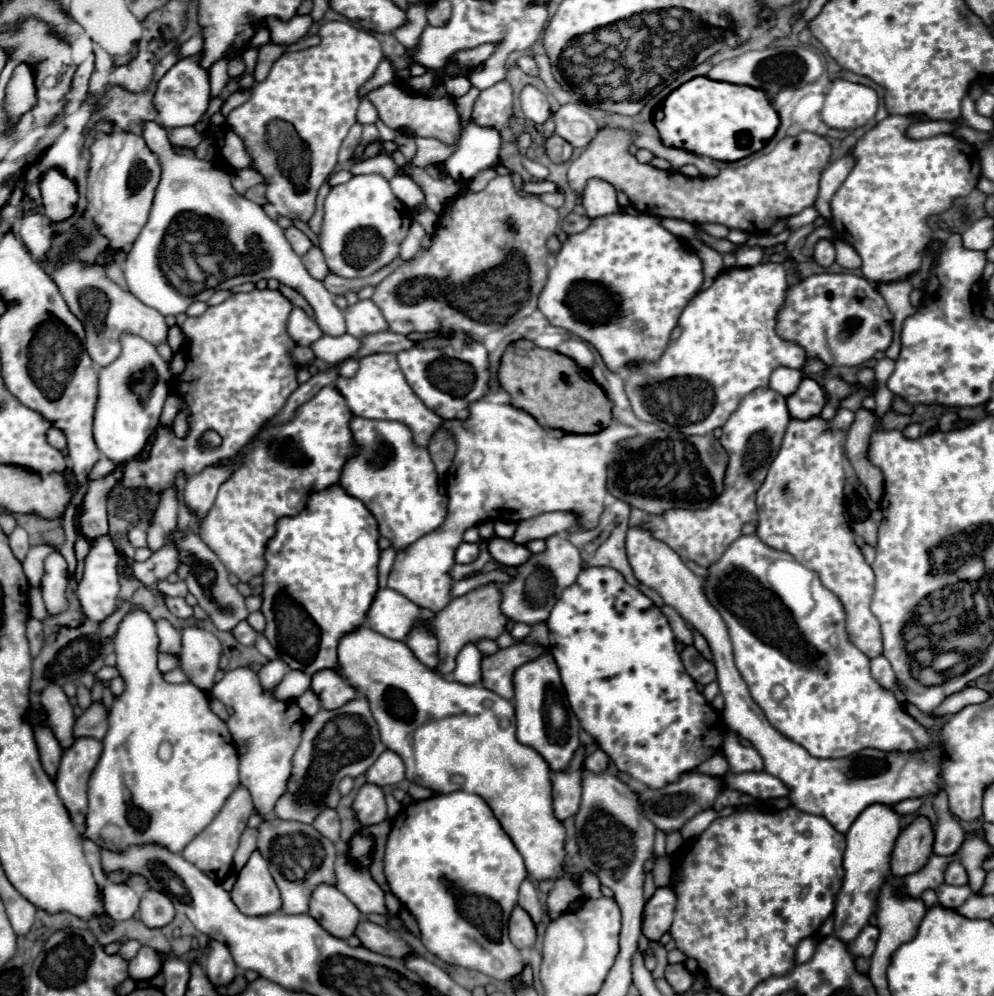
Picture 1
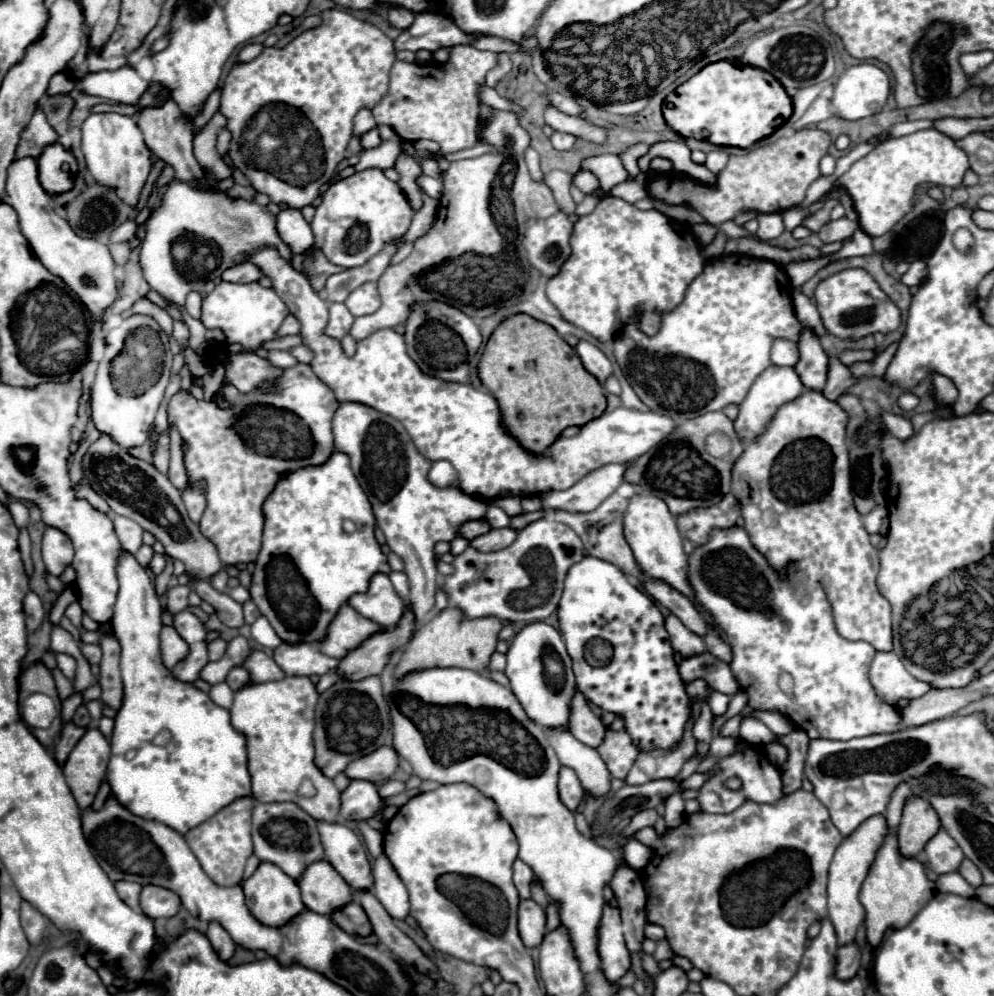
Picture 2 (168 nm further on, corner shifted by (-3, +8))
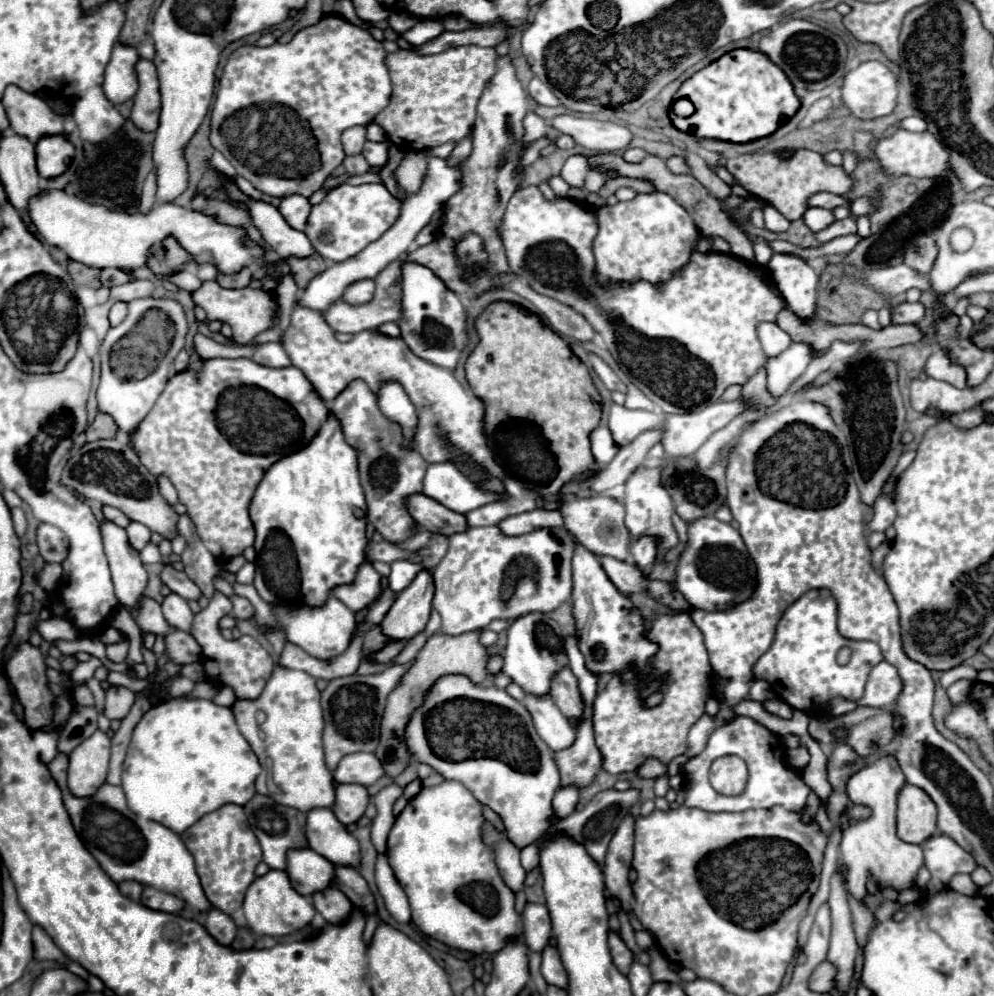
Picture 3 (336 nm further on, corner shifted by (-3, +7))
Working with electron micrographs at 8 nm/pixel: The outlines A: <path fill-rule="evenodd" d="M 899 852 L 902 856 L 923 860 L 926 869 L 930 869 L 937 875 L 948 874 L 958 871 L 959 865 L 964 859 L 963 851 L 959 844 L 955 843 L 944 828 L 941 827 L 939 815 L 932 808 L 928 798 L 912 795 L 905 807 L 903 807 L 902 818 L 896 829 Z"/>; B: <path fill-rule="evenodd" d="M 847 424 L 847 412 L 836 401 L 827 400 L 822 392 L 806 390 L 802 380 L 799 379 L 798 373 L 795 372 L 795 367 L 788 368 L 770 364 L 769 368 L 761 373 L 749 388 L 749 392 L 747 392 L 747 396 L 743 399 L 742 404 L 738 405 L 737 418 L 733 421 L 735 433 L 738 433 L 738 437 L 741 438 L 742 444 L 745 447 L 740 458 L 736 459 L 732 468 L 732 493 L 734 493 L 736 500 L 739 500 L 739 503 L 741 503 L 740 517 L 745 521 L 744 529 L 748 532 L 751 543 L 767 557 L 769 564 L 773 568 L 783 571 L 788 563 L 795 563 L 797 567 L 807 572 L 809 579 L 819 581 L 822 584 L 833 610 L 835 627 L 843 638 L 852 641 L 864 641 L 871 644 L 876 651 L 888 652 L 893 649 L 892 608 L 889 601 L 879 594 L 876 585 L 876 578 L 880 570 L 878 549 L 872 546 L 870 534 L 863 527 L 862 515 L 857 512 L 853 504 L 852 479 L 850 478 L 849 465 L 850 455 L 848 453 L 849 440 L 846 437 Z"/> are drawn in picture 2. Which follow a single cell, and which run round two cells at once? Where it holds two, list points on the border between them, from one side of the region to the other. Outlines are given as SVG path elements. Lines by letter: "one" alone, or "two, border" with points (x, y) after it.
A: two, border (941, 828), (926, 842), (922, 858)
B: two, border (806, 390), (787, 401), (767, 422), (763, 431), (744, 445)

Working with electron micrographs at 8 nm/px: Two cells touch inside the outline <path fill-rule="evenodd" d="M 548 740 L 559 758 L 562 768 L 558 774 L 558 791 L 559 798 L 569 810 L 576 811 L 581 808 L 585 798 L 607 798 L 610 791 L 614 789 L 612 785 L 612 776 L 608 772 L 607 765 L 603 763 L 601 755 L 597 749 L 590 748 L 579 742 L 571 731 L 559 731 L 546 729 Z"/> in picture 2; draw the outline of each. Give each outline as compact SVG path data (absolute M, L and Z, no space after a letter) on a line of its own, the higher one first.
M546 729L548 740L562 766L572 768L587 797L607 798L614 789L612 776L597 749L579 742L571 731Z
M567 766L560 768L558 774L558 791L561 802L572 811L579 810L585 798L587 798L581 781L576 776L576 772Z

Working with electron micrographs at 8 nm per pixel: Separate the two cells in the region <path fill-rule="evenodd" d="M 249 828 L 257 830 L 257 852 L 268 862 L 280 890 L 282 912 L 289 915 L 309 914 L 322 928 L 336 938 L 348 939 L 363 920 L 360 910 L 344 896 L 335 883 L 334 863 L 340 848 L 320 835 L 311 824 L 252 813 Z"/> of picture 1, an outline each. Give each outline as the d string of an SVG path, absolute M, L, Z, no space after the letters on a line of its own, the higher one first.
M260 813L251 814L248 826L257 830L257 852L268 862L272 878L280 890L282 912L289 915L307 914L309 897L316 885L335 885L337 882L334 863L340 851L338 844L324 838L311 824L267 817Z
M318 884L309 897L308 914L336 938L348 939L363 920L360 910L335 885Z

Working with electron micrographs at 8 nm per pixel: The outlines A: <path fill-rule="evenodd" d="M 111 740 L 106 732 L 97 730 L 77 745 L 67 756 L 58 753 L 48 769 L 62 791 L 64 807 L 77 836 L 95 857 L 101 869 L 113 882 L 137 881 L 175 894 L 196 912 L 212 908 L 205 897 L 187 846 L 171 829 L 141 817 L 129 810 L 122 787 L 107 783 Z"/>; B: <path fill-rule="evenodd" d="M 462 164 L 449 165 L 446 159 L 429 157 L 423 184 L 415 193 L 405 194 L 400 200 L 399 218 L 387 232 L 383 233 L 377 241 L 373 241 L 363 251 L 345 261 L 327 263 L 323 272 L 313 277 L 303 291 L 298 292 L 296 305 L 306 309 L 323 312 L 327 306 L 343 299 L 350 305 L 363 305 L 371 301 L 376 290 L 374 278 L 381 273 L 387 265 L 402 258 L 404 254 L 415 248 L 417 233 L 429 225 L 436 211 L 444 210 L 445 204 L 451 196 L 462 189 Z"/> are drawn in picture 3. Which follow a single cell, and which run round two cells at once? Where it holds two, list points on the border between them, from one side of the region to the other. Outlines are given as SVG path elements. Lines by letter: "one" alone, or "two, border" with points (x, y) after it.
A: two, border (67, 757), (67, 788), (73, 795), (91, 796), (105, 781)
B: two, border (373, 279), (361, 278), (355, 280), (344, 290), (342, 298)

